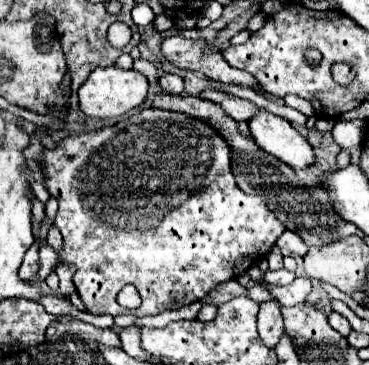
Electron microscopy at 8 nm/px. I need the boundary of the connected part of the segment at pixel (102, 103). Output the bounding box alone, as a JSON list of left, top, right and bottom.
[79,66,147,118]

